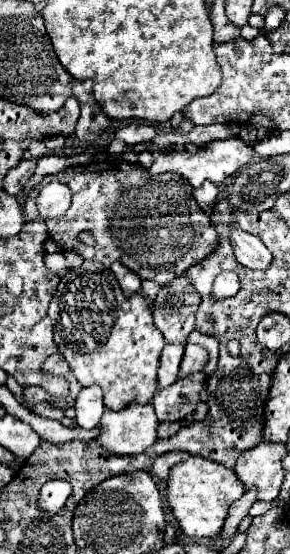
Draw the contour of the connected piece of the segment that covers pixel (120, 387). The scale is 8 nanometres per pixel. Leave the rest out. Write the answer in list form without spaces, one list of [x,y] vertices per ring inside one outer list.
[[[84,260],[82,266],[60,278],[50,300],[48,316],[54,324],[54,338],[76,380],[82,386],[98,384],[104,390],[104,404],[122,410],[130,402],[148,404],[156,392],[156,370],[166,340],[154,326],[150,304],[144,296],[124,296],[116,276],[98,260]]]

